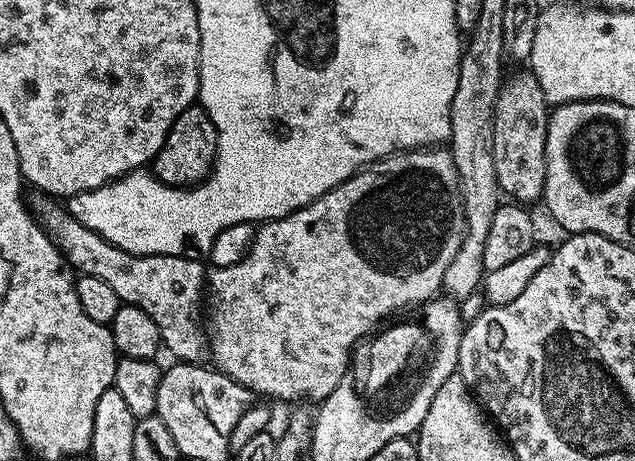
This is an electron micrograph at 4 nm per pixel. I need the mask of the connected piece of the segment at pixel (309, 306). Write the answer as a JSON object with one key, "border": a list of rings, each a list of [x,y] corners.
{"border":[[[431,146],[399,150],[393,156],[385,156],[382,160],[366,165],[362,171],[349,176],[343,184],[328,190],[310,204],[305,204],[278,220],[267,220],[259,228],[262,229],[255,234],[254,241],[251,242],[243,260],[238,260],[227,268],[211,271],[208,276],[208,352],[212,357],[213,367],[243,384],[250,392],[271,401],[321,402],[328,398],[328,394],[332,394],[332,390],[336,390],[336,386],[340,386],[340,380],[350,368],[356,345],[363,338],[369,337],[372,330],[383,323],[381,320],[385,316],[390,316],[401,308],[410,308],[413,304],[425,305],[426,301],[439,295],[444,270],[448,270],[452,258],[456,258],[456,250],[460,250],[460,242],[466,233],[462,182],[458,179],[458,171],[449,147]]]}

